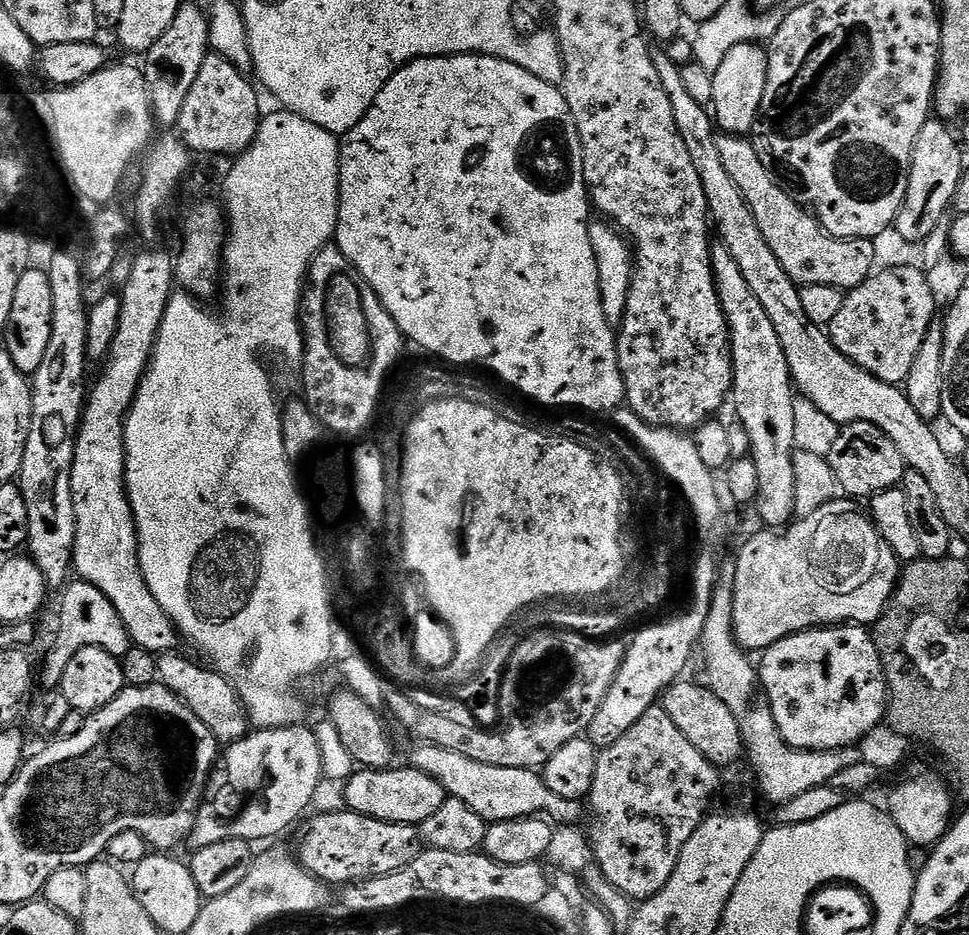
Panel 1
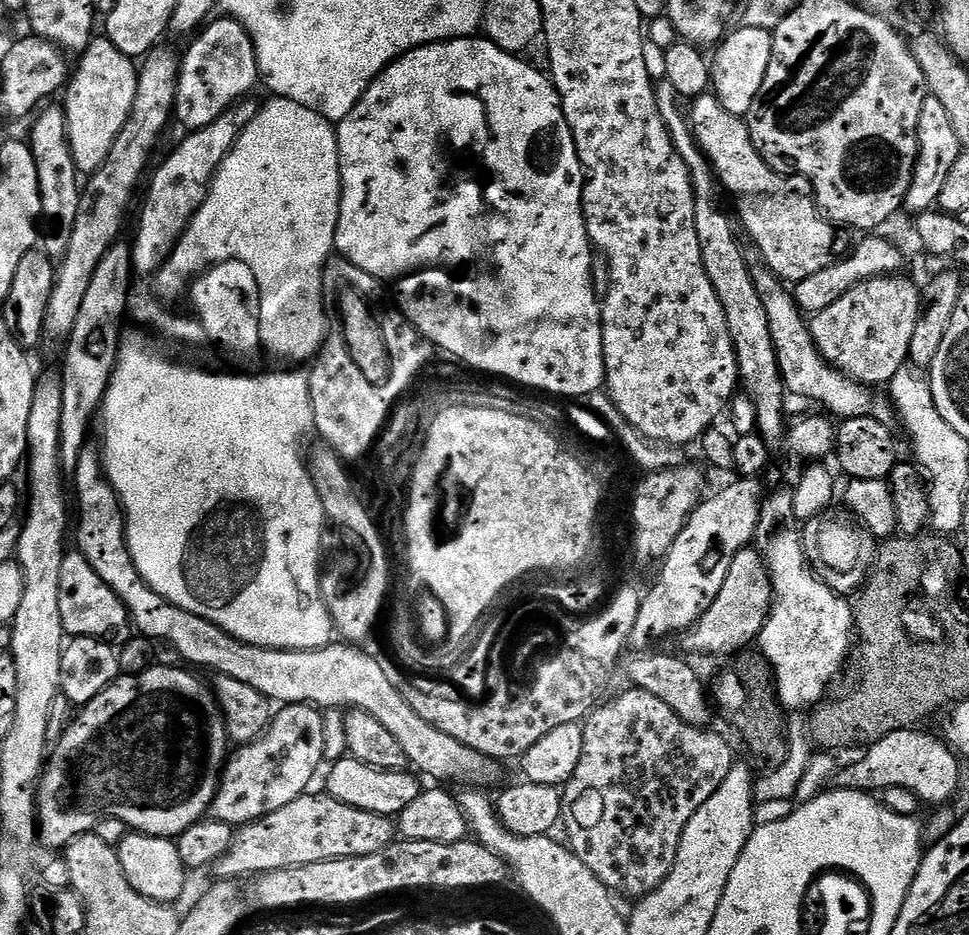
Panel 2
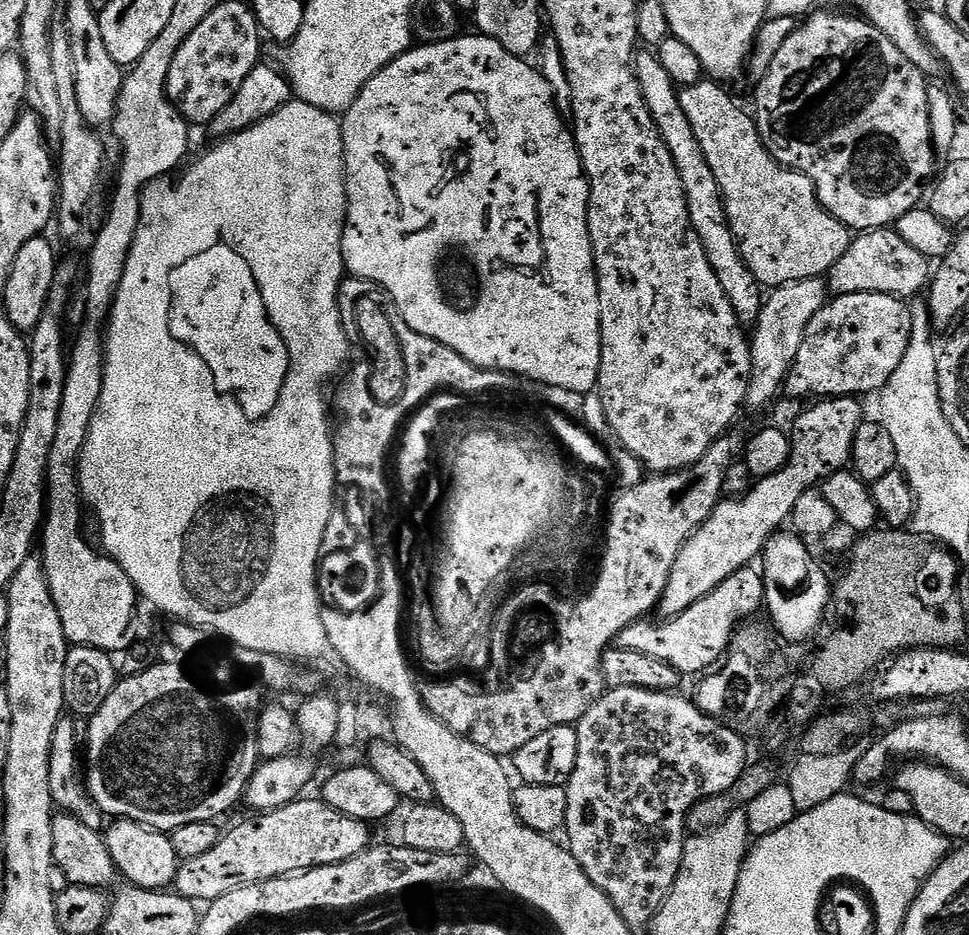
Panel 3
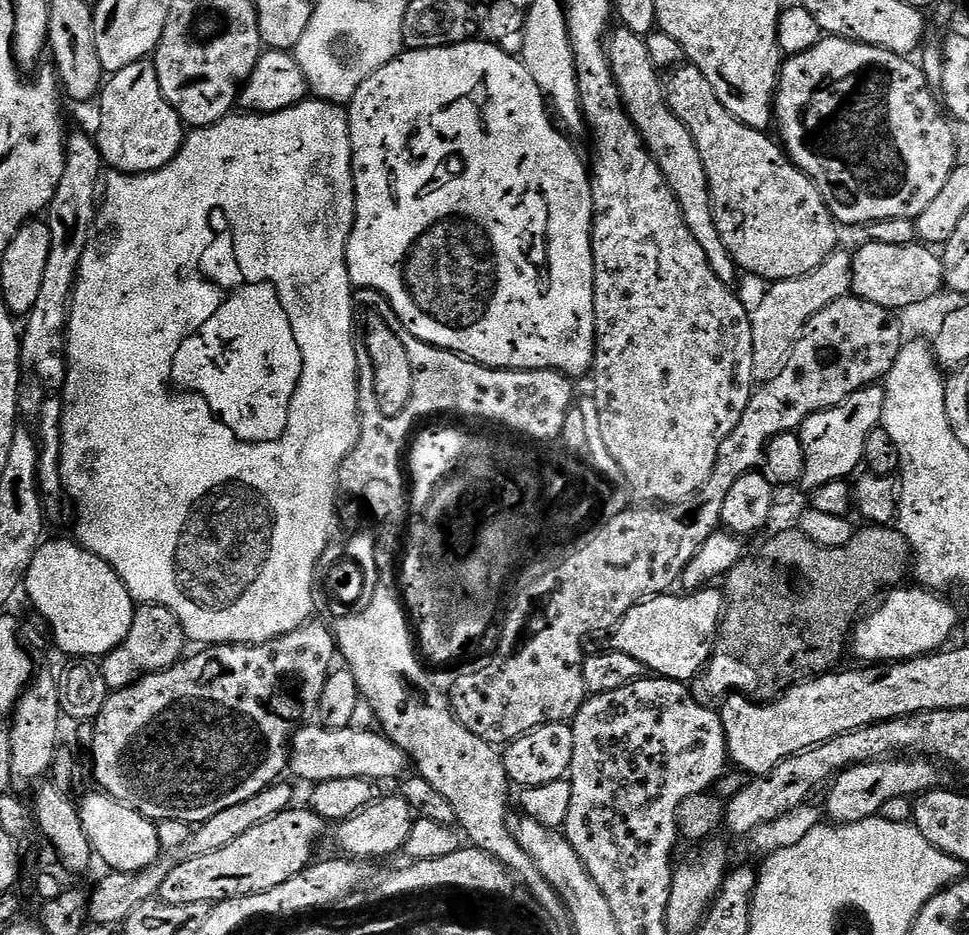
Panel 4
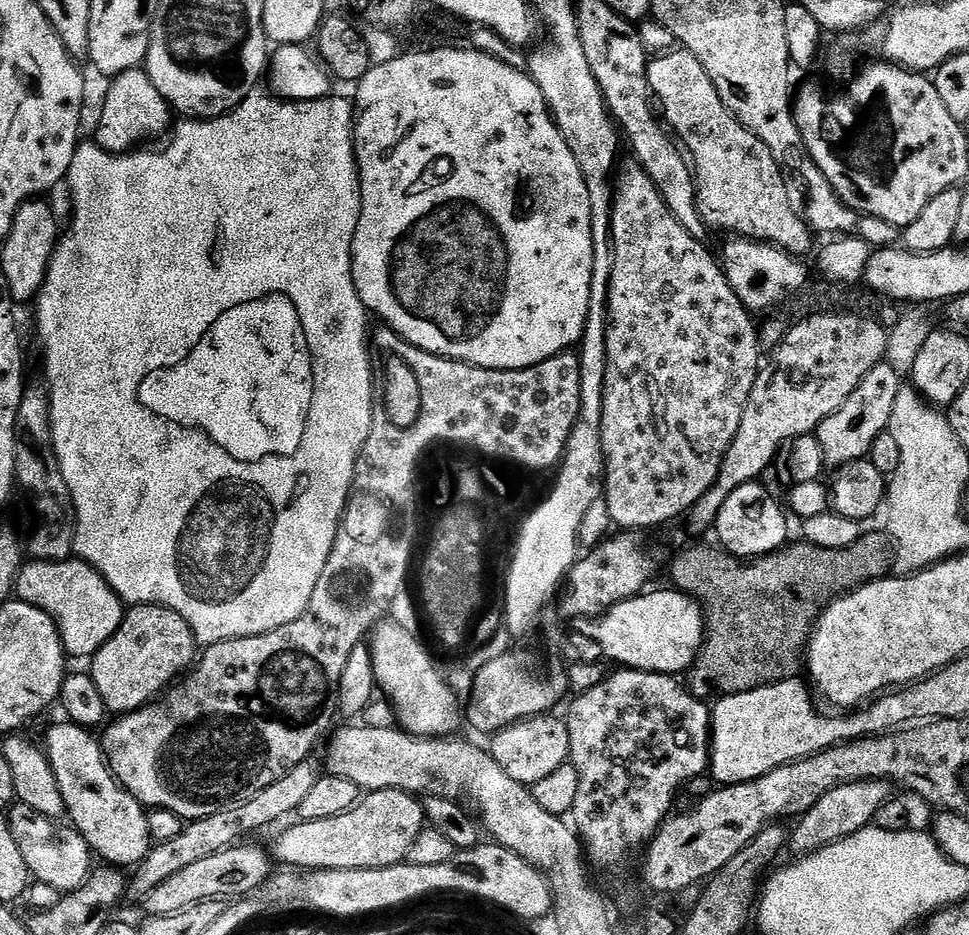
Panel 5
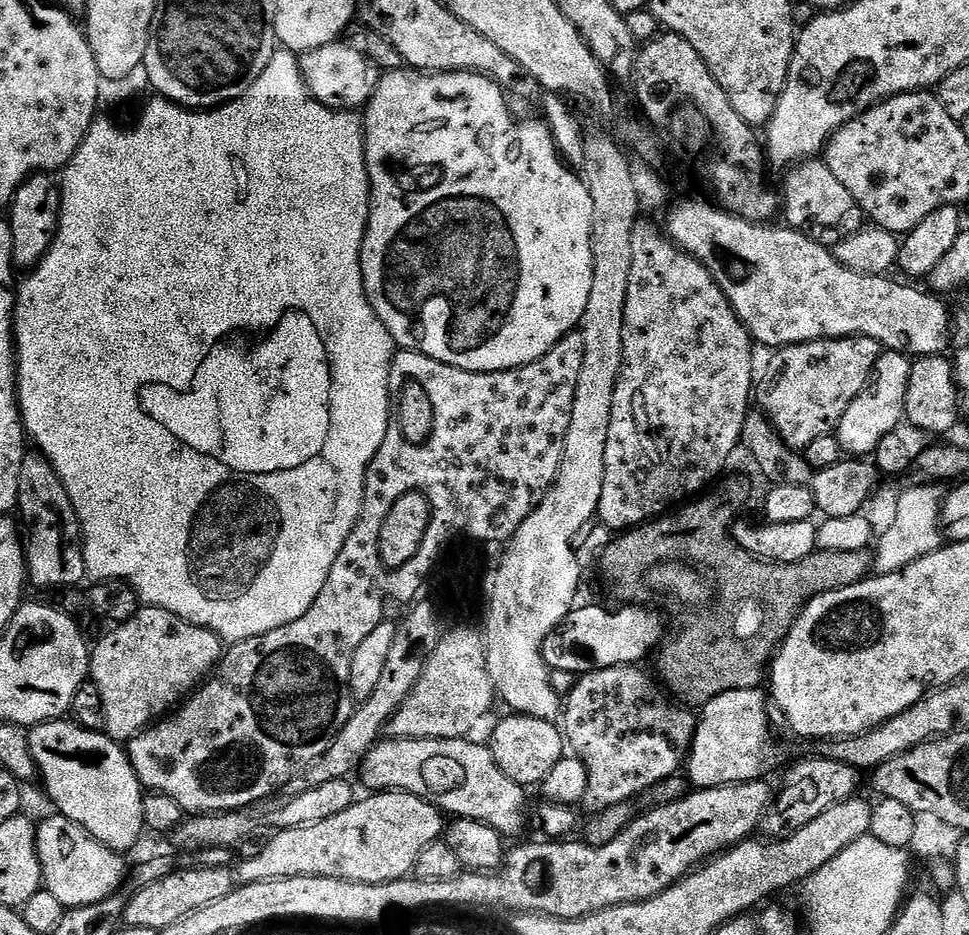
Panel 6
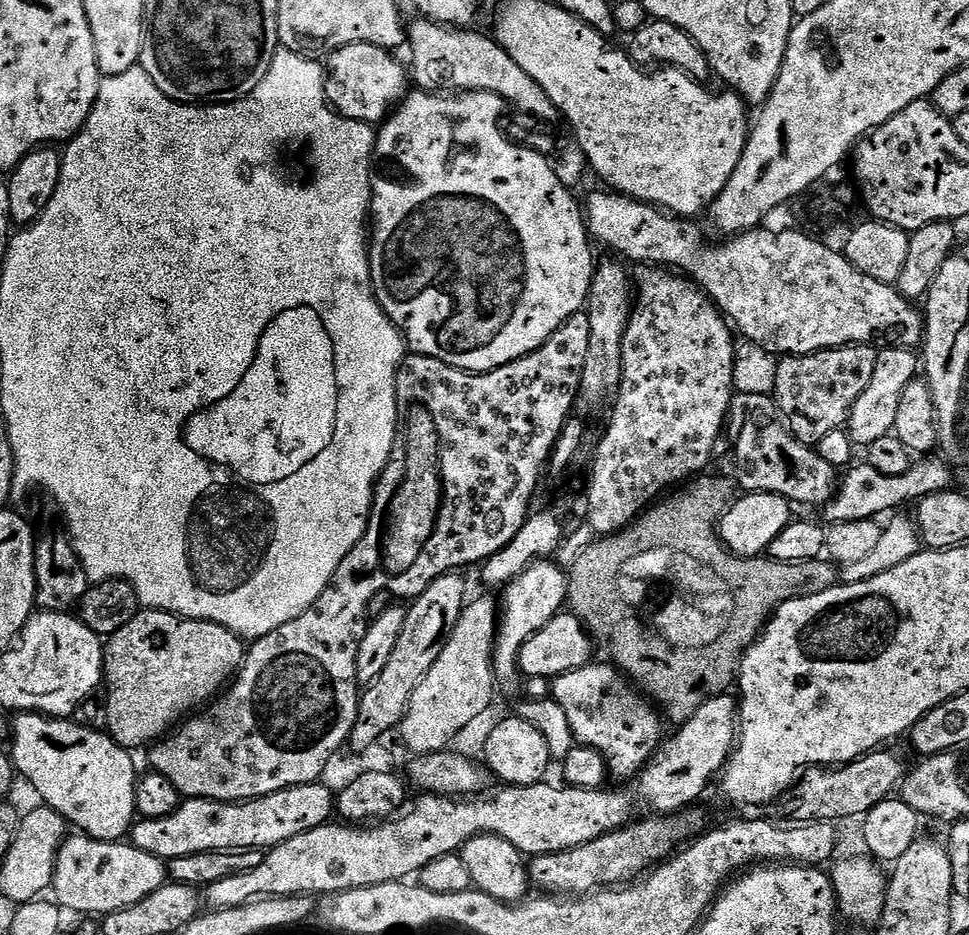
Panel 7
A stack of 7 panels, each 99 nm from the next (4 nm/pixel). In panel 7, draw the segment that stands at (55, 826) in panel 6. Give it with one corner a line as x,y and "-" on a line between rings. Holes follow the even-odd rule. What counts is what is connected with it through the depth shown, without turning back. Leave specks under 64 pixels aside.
72,834
58,850
56,873
52,879
54,900
61,909
72,912
107,914
142,902
166,882
166,864
154,854
146,854
131,842
93,840
83,834

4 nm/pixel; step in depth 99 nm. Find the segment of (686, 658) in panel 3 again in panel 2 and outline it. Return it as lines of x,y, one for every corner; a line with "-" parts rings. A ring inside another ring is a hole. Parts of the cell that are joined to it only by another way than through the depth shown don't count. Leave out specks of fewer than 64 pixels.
755,547
742,549
730,566
730,574
726,574
722,591
714,598
714,606
710,606
695,628
683,637
685,650
701,652
704,656
724,656
727,652
747,649
747,644
751,640
753,643
763,630
773,599
772,577
768,575
764,557

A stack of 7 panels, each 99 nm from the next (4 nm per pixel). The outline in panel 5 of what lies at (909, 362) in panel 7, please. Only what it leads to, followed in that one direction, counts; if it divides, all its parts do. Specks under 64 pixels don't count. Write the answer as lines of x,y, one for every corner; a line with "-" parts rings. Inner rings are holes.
887,362
874,366
874,370
870,370
870,374
862,378
862,382
856,387
854,394
850,394
847,402
816,427
814,435
822,446
824,462
829,469
835,470
844,464
867,457
870,446
874,446
874,438
889,431
888,423
901,385
902,376

